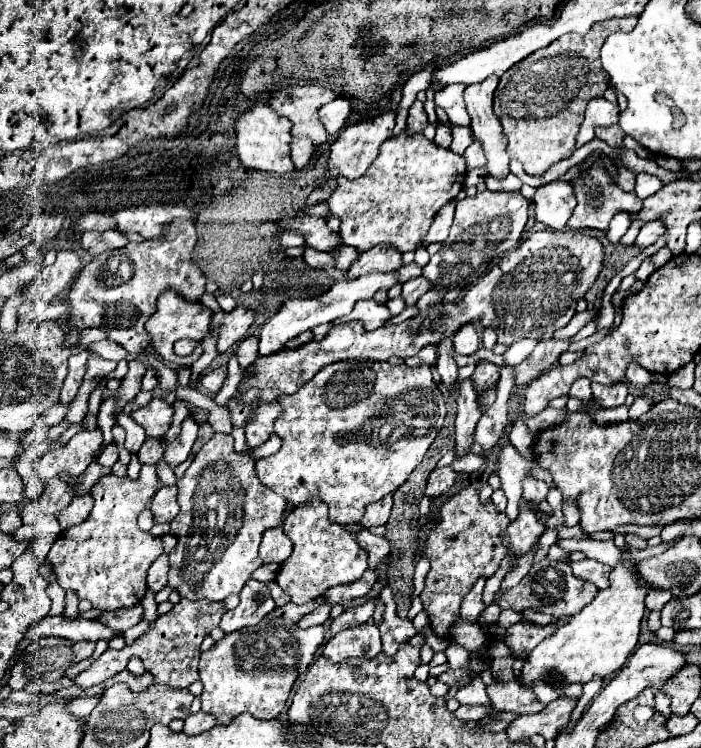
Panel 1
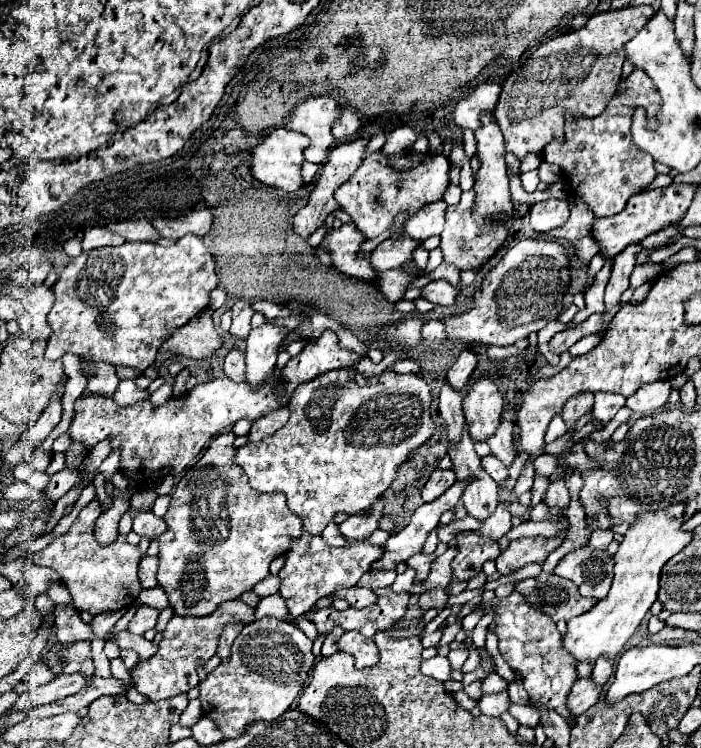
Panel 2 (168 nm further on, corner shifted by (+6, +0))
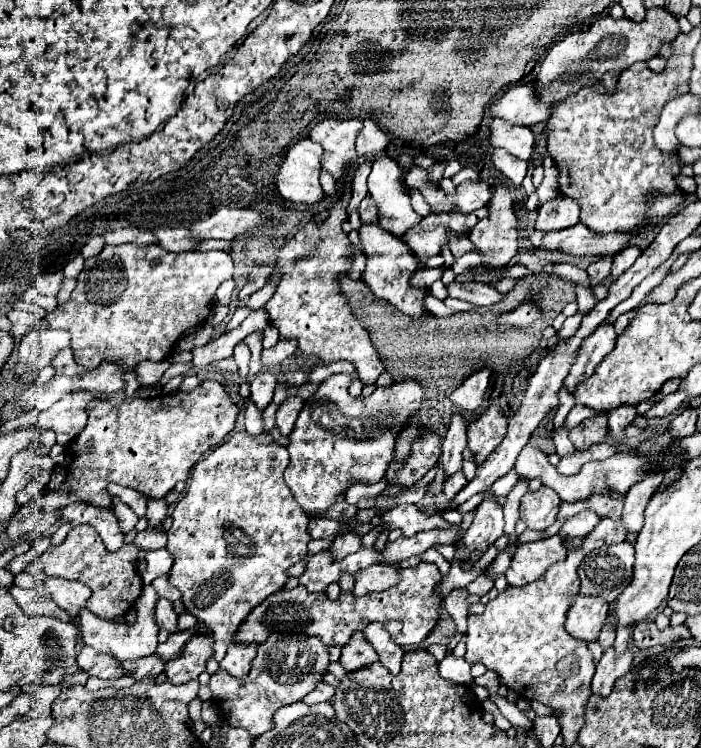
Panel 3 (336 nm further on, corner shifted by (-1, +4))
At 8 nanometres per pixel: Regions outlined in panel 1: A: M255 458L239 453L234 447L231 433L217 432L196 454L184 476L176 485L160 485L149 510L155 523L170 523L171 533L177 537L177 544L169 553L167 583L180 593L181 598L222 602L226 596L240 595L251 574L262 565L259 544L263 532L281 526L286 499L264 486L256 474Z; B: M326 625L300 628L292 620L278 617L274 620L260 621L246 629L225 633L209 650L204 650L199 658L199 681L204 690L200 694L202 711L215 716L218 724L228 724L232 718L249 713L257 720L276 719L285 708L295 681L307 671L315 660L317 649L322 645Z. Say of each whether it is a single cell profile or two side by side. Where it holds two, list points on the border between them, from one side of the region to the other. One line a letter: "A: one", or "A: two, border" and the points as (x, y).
A: two, border (176, 485), (177, 502), (180, 509), (170, 522)
B: one

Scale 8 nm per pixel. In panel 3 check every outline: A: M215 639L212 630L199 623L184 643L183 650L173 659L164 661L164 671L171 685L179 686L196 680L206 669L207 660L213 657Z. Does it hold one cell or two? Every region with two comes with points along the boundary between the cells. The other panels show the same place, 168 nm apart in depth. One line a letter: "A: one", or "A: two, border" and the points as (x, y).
A: one

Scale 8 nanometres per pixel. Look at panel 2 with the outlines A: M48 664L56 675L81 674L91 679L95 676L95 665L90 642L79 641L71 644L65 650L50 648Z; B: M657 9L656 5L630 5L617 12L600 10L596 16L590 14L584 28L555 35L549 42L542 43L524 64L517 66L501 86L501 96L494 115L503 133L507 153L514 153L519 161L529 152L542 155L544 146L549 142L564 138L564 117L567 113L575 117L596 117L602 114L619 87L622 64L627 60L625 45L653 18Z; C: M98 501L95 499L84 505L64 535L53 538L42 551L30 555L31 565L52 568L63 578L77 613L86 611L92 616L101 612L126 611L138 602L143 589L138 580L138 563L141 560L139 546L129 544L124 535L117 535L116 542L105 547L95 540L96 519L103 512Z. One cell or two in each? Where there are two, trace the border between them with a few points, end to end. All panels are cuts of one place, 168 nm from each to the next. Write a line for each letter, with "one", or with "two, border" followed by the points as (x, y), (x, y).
A: one
B: one
C: one

